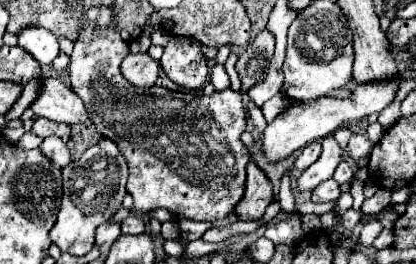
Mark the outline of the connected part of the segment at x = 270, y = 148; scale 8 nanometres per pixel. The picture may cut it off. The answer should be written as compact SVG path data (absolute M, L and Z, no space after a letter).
M399 80L391 82L373 82L373 84L359 84L351 98L319 98L309 100L301 104L291 104L287 110L283 110L273 122L267 124L267 128L261 134L261 152L267 156L271 164L277 164L285 158L289 158L295 150L303 148L309 142L321 140L327 134L333 134L343 122L355 122L371 114L379 114L383 108L387 108L399 88Z

